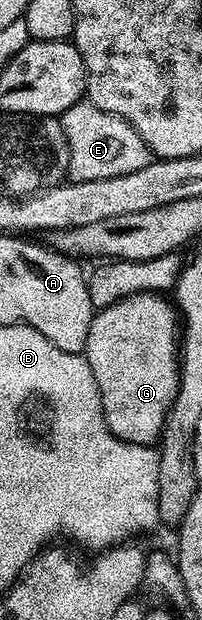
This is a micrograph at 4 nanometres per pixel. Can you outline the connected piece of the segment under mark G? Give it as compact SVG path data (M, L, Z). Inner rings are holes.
M158 292L135 293L112 305L105 306L92 316L85 356L97 379L105 423L115 437L134 445L154 446L162 438L163 425L179 391L181 374L181 321L175 318L177 309L167 297Z

